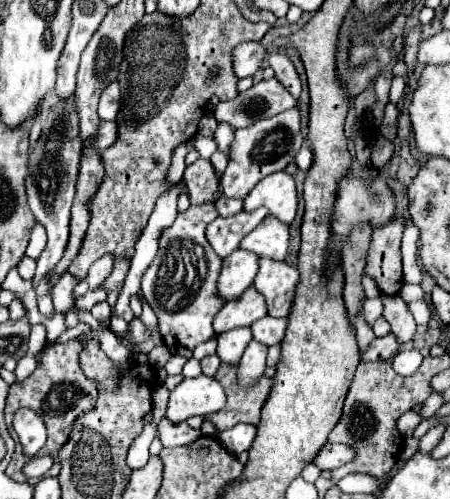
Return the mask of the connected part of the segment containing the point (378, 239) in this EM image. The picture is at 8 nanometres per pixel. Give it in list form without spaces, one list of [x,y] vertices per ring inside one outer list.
[[[394,215],[390,223],[376,227],[372,231],[372,241],[366,259],[366,275],[378,283],[378,289],[384,295],[398,295],[404,277],[402,277],[402,255],[400,243],[404,233],[404,219]]]

